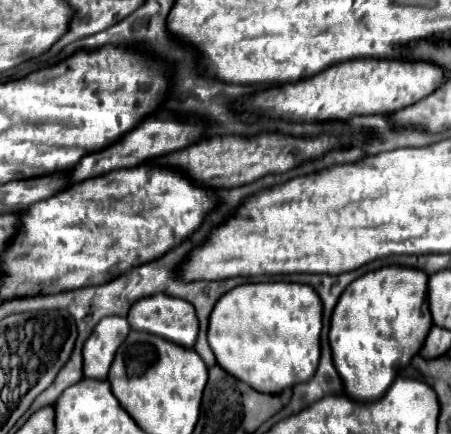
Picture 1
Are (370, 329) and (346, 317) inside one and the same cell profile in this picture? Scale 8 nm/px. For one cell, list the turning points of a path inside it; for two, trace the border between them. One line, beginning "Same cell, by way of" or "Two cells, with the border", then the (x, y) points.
Same cell, by way of (358, 321)

